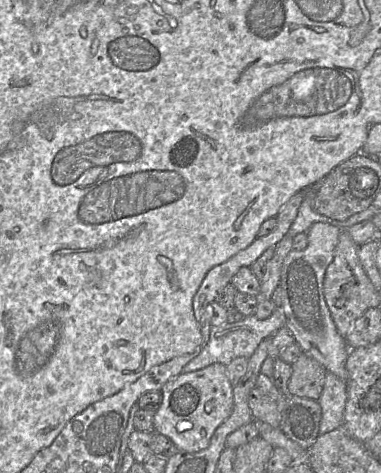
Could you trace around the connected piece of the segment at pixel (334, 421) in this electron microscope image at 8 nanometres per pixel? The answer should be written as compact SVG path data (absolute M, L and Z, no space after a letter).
M327 372L322 393L317 401L322 409L319 434L323 435L341 427L347 402L346 381Z

